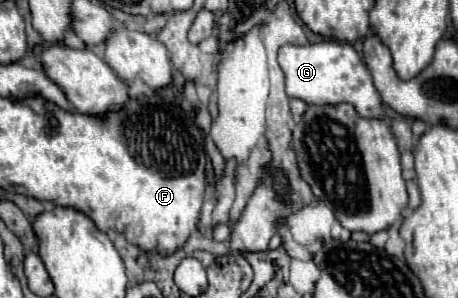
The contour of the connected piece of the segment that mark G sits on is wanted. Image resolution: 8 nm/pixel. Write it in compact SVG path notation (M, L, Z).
M324 39L308 45L282 45L278 49L278 63L286 77L288 97L316 105L322 105L324 101L332 105L344 101L354 105L360 117L384 117L380 95L372 85L372 77L350 43Z

